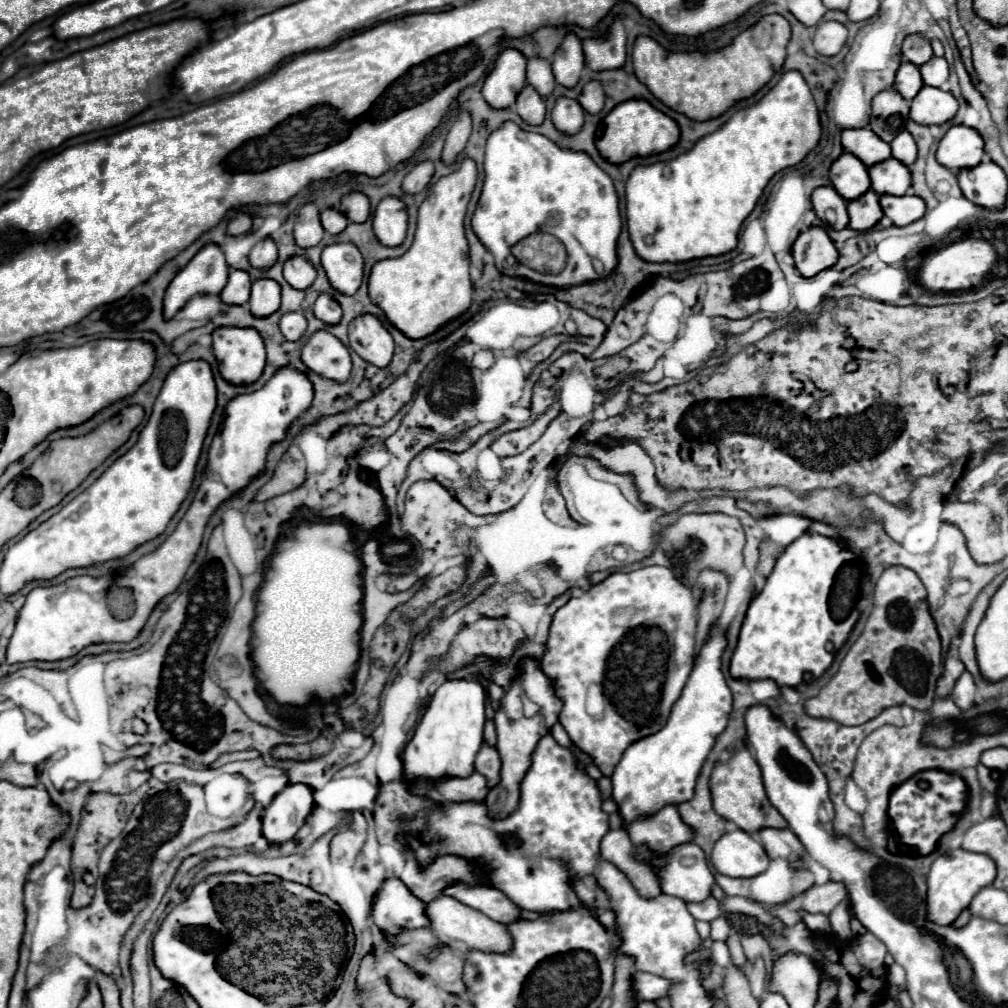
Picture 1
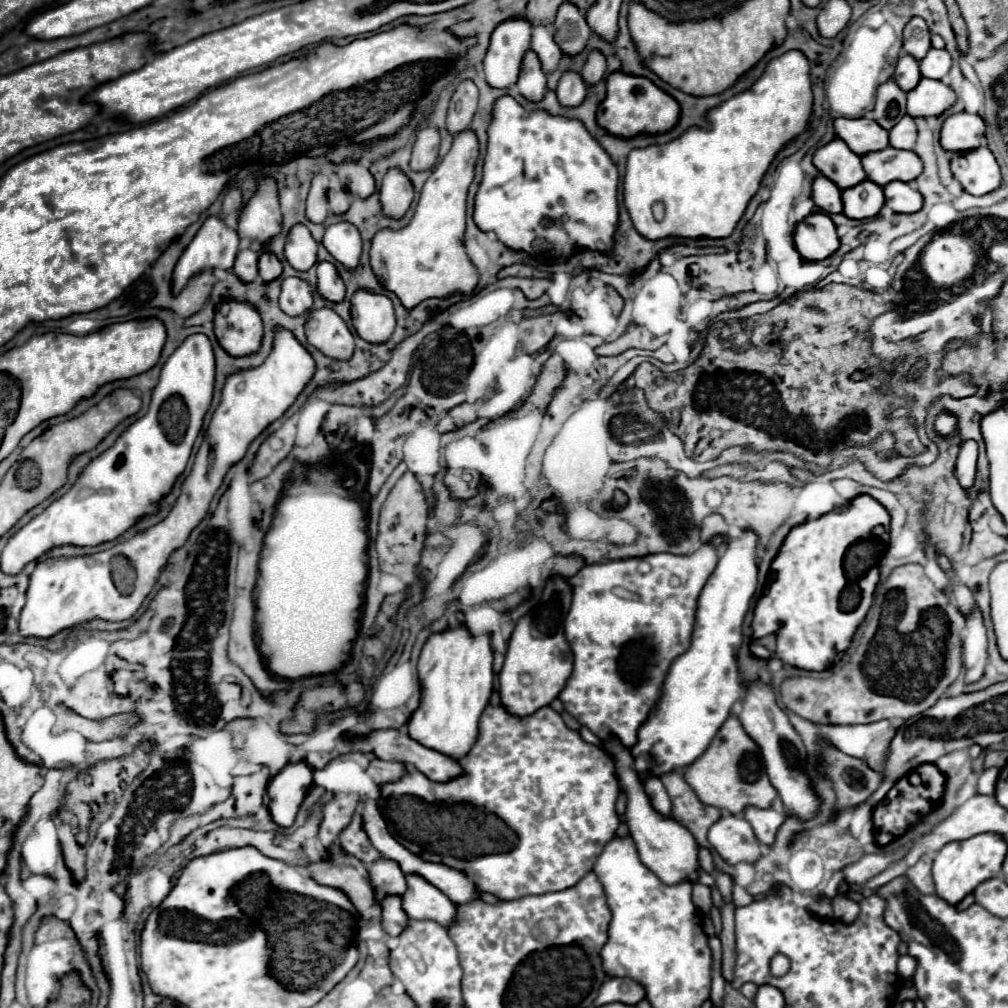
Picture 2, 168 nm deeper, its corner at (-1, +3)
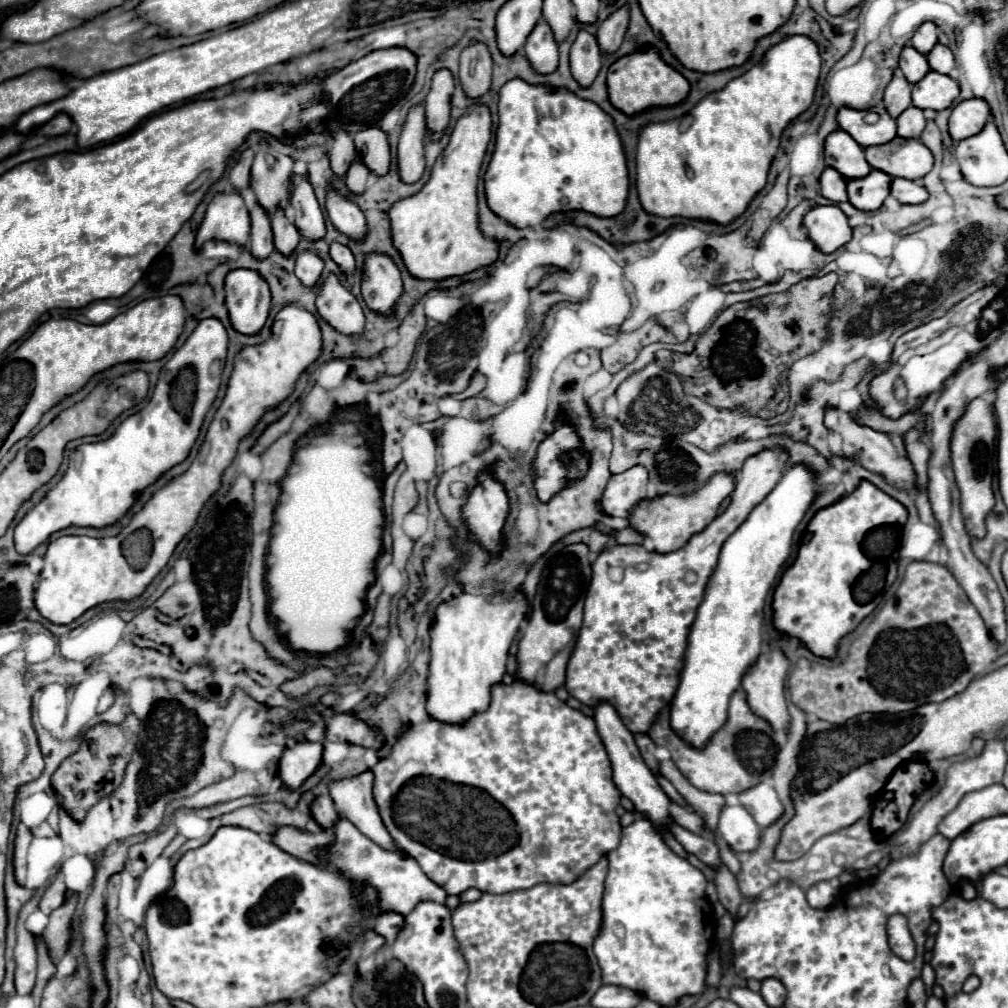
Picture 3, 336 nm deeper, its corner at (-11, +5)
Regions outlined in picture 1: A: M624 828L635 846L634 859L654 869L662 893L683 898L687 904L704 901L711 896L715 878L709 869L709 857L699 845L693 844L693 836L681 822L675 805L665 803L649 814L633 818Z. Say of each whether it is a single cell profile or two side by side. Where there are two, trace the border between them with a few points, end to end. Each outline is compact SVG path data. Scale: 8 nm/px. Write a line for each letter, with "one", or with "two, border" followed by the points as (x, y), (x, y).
A: two, border (691, 842), (682, 841), (664, 850), (655, 850), (645, 842), (635, 846)

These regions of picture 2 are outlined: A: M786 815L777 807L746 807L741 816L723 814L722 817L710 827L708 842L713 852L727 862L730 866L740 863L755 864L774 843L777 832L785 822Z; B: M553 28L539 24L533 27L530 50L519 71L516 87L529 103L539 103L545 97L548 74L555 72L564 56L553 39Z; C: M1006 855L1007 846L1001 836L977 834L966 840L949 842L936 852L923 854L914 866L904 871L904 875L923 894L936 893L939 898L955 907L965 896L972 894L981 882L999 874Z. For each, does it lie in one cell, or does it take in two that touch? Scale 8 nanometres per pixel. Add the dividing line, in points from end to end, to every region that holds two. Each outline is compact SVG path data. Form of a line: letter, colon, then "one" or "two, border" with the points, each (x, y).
A: two, border (740, 816), (750, 825), (754, 836), (763, 848)
B: two, border (530, 48), (539, 59), (540, 67), (546, 76)
C: two, border (933, 853), (931, 877), (936, 892)

